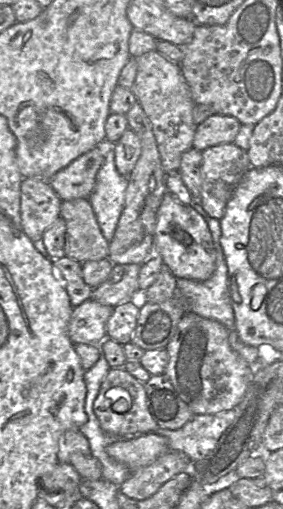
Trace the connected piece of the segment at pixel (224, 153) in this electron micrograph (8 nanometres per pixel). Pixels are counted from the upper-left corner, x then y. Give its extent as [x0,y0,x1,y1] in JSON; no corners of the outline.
[200,143,252,220]

